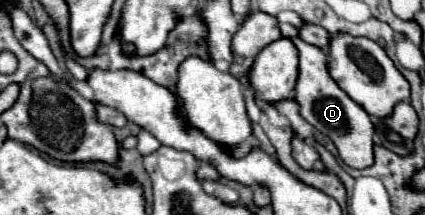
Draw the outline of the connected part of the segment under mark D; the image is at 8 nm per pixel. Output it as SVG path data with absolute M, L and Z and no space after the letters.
M291 38L299 52L299 78L295 84L295 102L301 108L301 116L317 128L321 134L333 140L339 150L341 160L351 168L367 168L373 164L373 122L359 104L355 104L337 84L327 76L327 58L325 52L313 44Z

